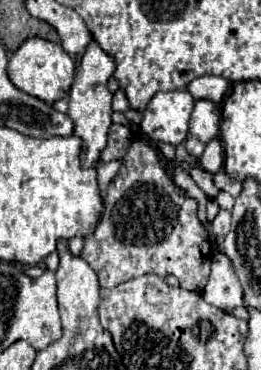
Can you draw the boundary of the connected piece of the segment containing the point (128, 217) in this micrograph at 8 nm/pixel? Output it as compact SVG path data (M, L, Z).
M146 138L134 140L128 152L124 154L122 168L108 186L102 220L96 226L96 230L86 236L80 254L92 266L92 270L96 270L102 288L114 288L130 278L144 274L158 274L162 278L174 274L184 290L192 290L192 292L204 290L210 276L208 232L204 224L198 220L196 200L188 198L178 186L174 186L170 174L166 172L168 172L166 160L160 156L160 152L154 146L150 146Z

